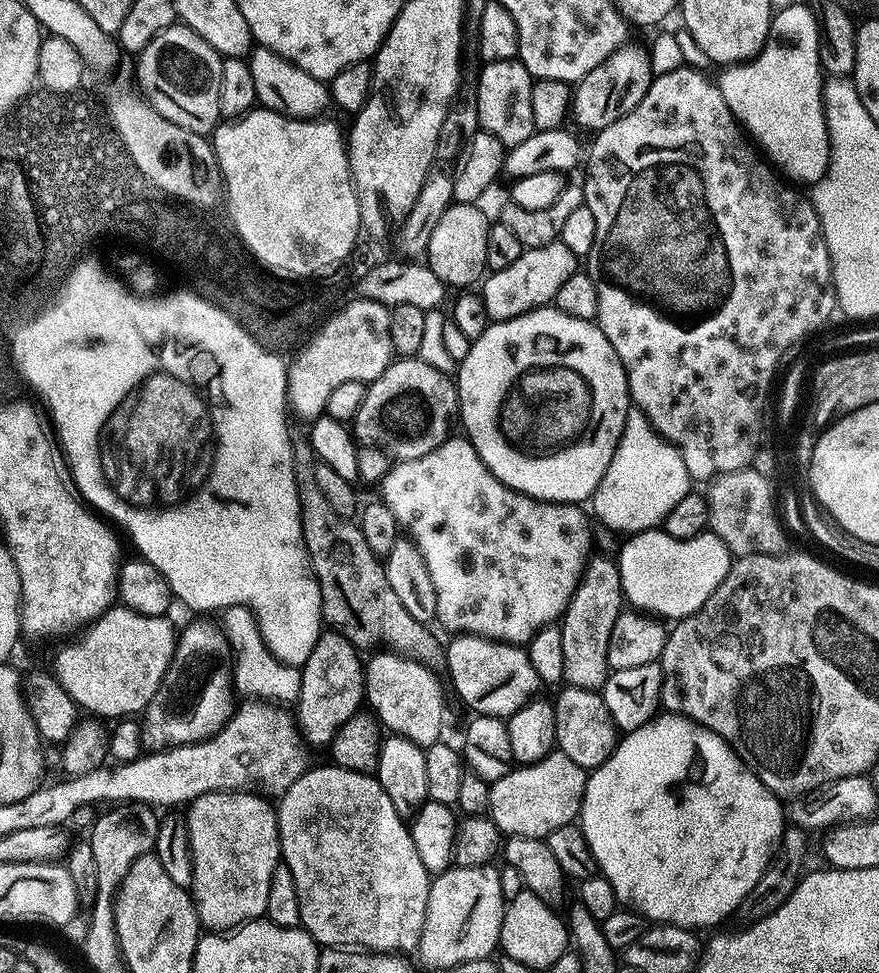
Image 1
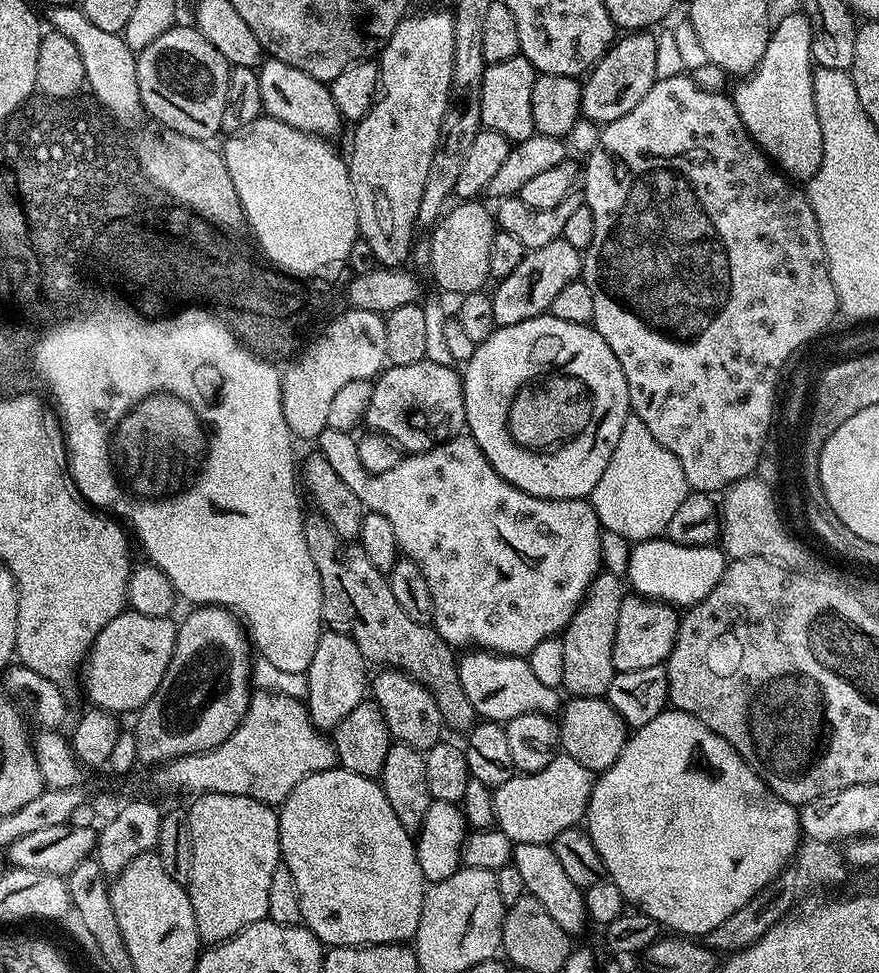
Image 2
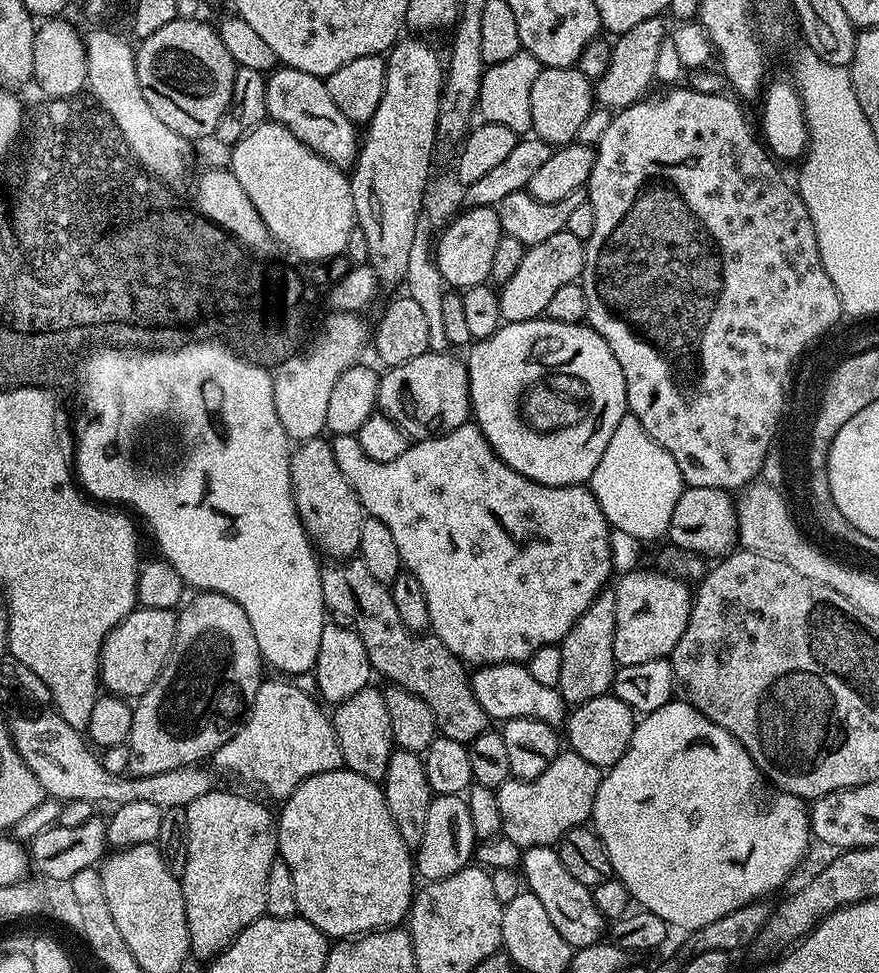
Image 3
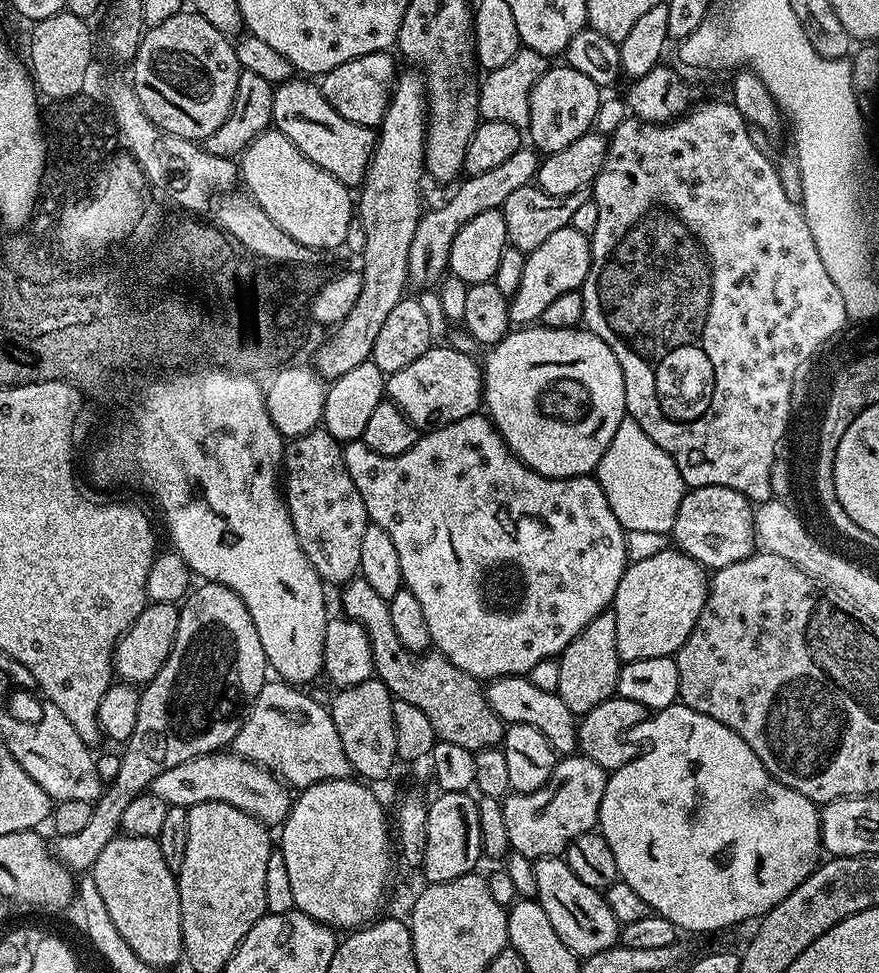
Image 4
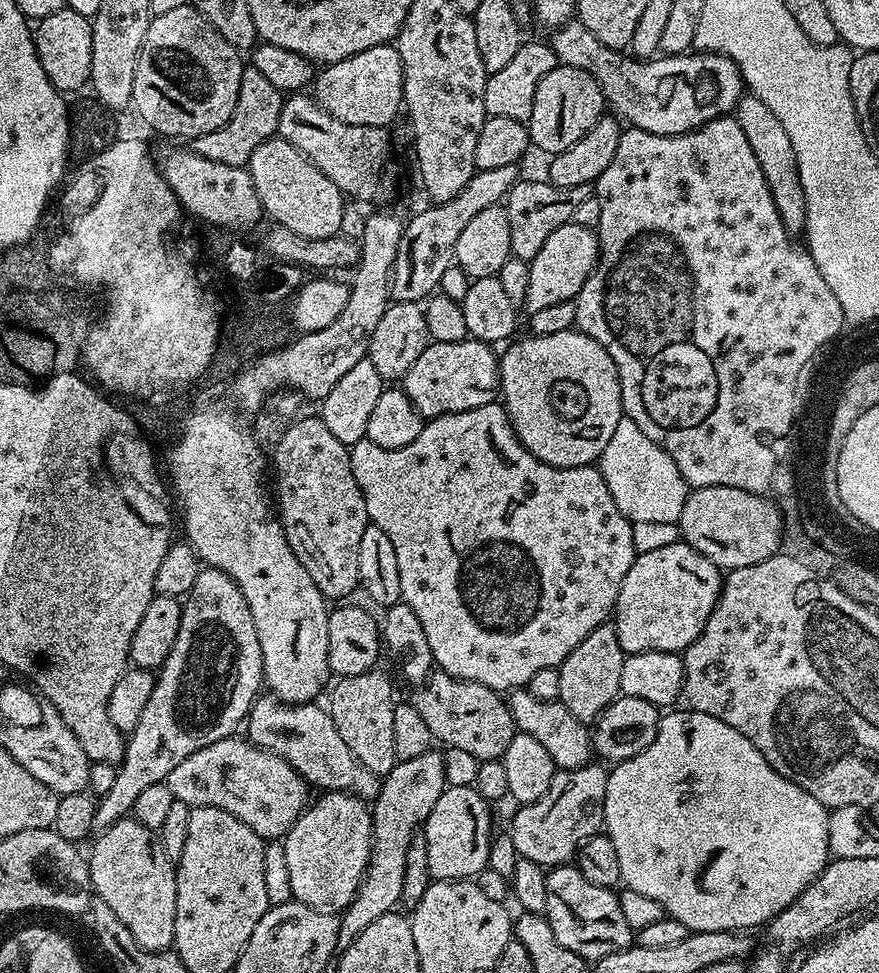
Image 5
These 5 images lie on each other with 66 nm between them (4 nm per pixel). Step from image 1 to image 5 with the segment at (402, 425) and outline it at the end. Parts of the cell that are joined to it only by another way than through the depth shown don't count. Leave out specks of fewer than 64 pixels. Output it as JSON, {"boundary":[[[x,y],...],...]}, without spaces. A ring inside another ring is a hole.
{"boundary":[[[467,338],[456,342],[430,342],[418,362],[404,375],[402,387],[421,416],[431,418],[474,410],[493,403],[500,392],[500,361],[493,345]]]}

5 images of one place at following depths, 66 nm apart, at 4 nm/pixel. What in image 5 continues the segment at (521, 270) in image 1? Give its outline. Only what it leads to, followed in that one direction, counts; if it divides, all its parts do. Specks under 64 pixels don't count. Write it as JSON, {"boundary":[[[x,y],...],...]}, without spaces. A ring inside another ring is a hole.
{"boundary":[[[574,223],[563,224],[546,238],[542,250],[534,254],[528,266],[530,282],[526,282],[526,298],[522,308],[531,314],[546,306],[554,306],[554,302],[575,301],[576,295],[582,290],[586,278],[596,268],[600,259],[600,242],[597,233],[591,228],[583,228]]]}

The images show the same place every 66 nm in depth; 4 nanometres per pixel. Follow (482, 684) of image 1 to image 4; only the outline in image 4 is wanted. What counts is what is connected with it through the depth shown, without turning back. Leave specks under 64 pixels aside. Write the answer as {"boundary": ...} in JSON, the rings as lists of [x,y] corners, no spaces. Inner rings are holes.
{"boundary":[[[527,675],[499,676],[497,680],[487,681],[486,695],[494,714],[498,714],[505,725],[529,724],[542,730],[542,734],[546,734],[546,742],[550,742],[550,746],[558,754],[572,754],[577,751],[577,713],[572,712],[566,702],[562,702],[556,691],[538,690],[538,686],[534,686]]]}

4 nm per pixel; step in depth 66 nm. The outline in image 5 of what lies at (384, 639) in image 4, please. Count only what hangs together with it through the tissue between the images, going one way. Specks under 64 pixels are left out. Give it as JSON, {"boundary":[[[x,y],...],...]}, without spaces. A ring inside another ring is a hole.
{"boundary":[[[436,670],[413,692],[416,693],[410,696],[410,703],[414,706],[414,710],[418,710],[418,714],[422,714],[422,719],[425,720],[433,741],[440,743],[441,740],[448,748],[467,750],[479,761],[499,760],[506,754],[506,746],[510,746],[510,742],[516,737],[518,729],[508,709],[507,699],[490,686],[454,678],[450,674]]]}

